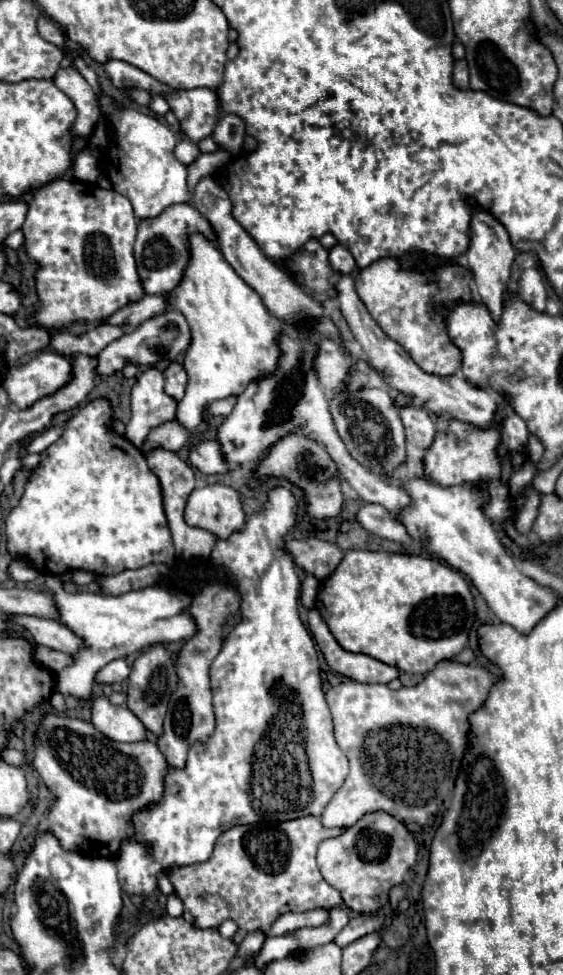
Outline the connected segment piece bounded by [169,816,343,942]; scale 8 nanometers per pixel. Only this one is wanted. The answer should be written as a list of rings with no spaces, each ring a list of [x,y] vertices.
[[[305,816],[297,820],[289,820],[283,824],[253,824],[253,826],[235,826],[227,830],[215,844],[213,856],[203,864],[191,864],[169,872],[169,880],[175,886],[175,894],[183,900],[185,912],[183,918],[199,928],[219,928],[223,920],[231,918],[237,922],[239,930],[233,936],[235,942],[241,942],[245,934],[253,930],[269,930],[269,926],[285,912],[307,912],[311,908],[335,908],[339,906],[341,894],[331,888],[315,862],[317,846],[333,836],[339,836],[341,828],[325,828],[319,818]]]

